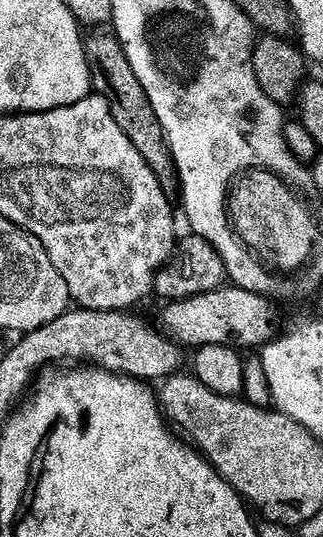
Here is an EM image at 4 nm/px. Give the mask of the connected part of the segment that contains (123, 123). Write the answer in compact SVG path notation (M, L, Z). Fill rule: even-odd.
M95 28L83 34L83 51L91 73L91 88L94 93L102 94L111 103L113 120L117 120L117 128L129 136L133 148L141 152L141 160L149 164L153 176L157 176L157 184L171 200L179 192L179 173L171 155L165 132L157 120L157 112L153 112L153 104L149 104L149 96L145 96L145 88L141 88L141 80L133 76L133 68L129 68L129 60L125 56L123 46L114 33L107 28Z

